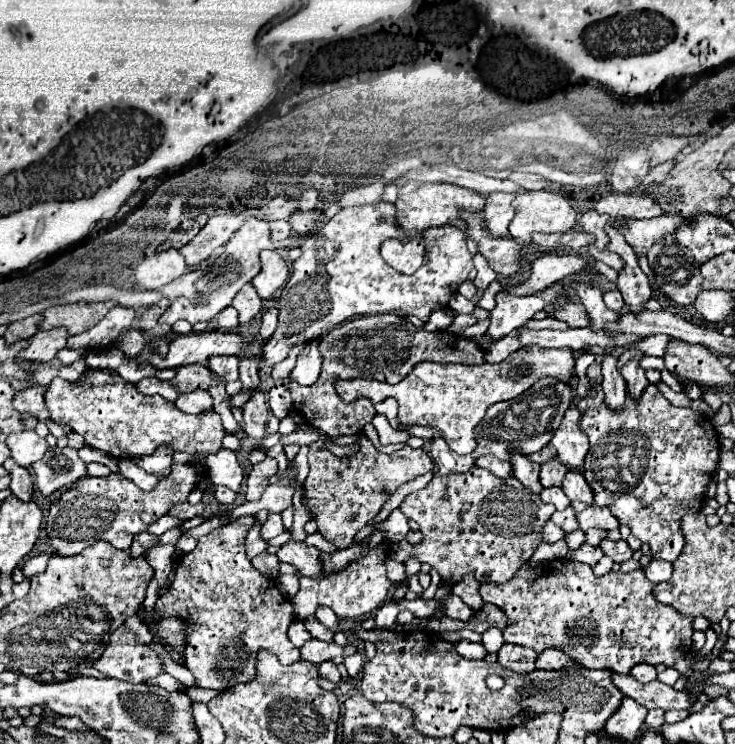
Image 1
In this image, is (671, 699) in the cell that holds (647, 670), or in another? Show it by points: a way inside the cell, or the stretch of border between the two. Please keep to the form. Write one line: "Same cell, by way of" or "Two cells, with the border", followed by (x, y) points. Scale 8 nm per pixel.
Two cells, with the border (630, 674), (632, 675), (632, 677), (634, 677), (634, 679), (640, 681), (640, 683), (646, 684), (657, 680)

